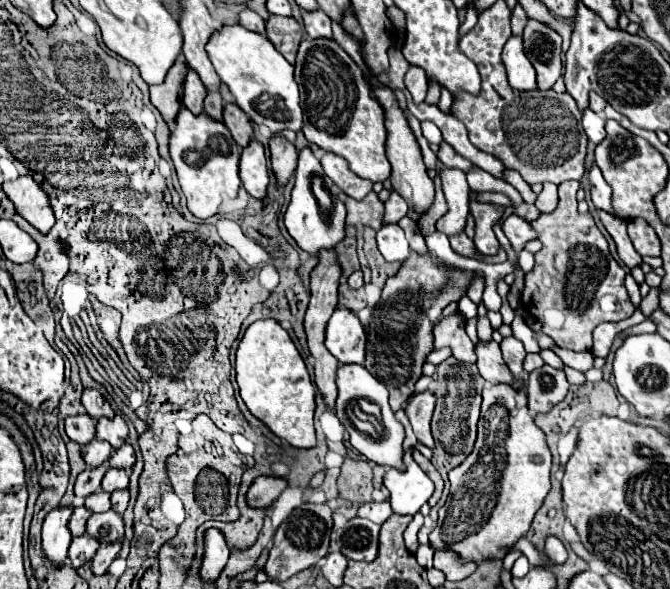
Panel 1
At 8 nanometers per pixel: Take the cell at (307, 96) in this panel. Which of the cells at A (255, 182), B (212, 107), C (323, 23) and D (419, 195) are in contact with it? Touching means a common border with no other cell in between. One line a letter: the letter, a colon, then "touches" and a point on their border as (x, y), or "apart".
A: apart
B: apart
C: touches (319, 38)
D: touches (384, 128)

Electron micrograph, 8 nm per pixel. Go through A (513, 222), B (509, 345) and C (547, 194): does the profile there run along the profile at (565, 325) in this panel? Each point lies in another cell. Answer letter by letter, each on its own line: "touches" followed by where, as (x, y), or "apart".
A: touches (534, 230)
B: apart
C: touches (557, 202)

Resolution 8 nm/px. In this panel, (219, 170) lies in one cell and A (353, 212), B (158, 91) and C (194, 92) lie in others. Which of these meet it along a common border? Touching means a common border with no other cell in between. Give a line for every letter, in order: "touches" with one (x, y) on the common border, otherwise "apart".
A: apart
B: touches (177, 117)
C: touches (191, 112)

